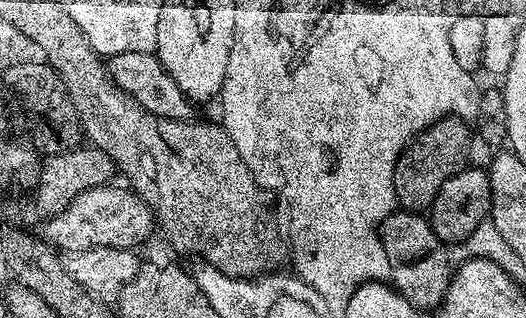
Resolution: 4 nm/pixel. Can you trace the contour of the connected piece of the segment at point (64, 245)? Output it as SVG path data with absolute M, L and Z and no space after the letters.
M114 186L93 187L80 193L72 202L47 218L51 219L40 230L40 238L62 253L101 247L138 249L156 231L156 216L152 208L129 186Z

